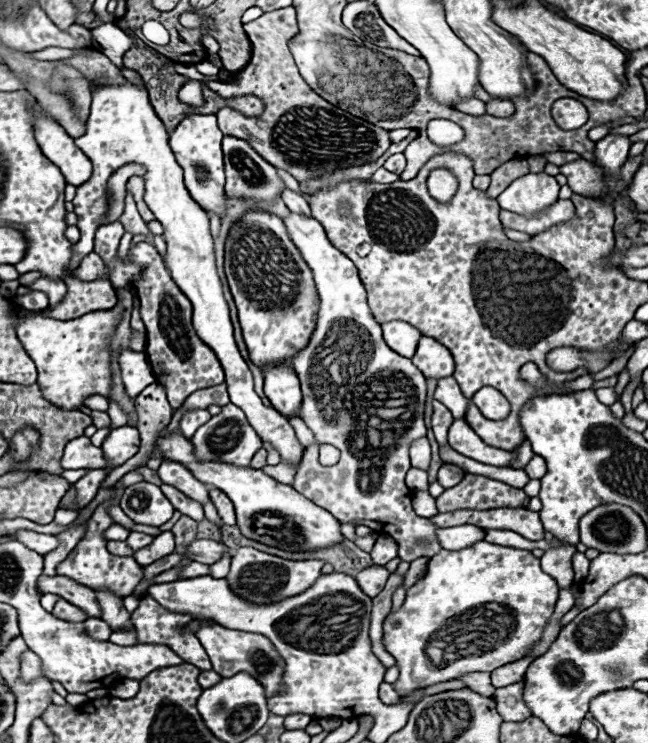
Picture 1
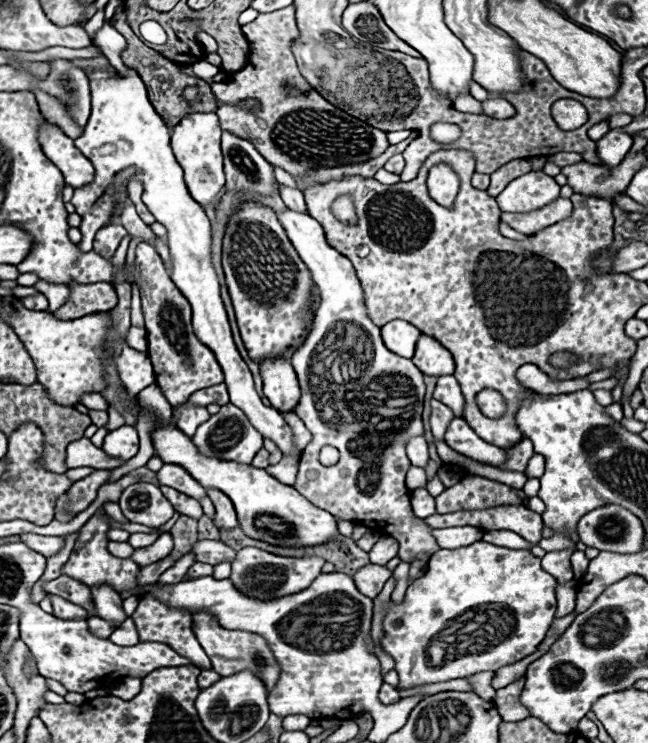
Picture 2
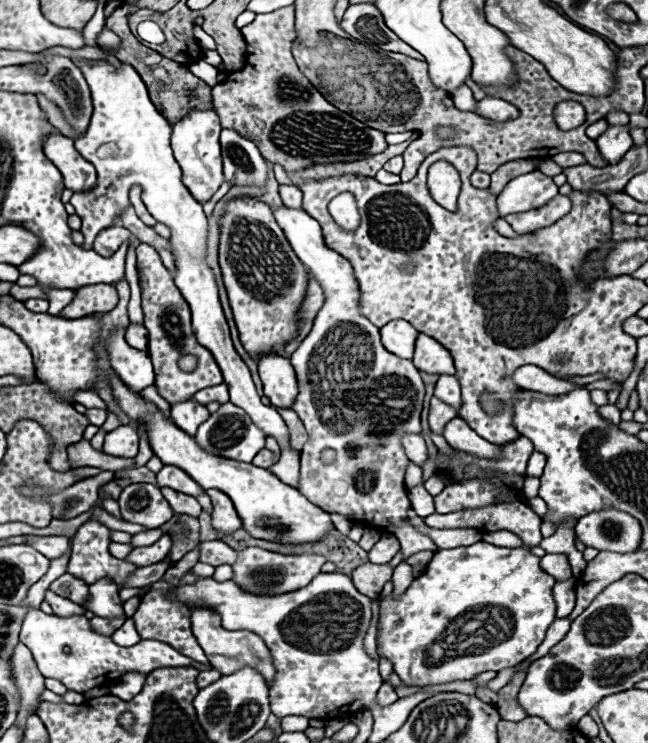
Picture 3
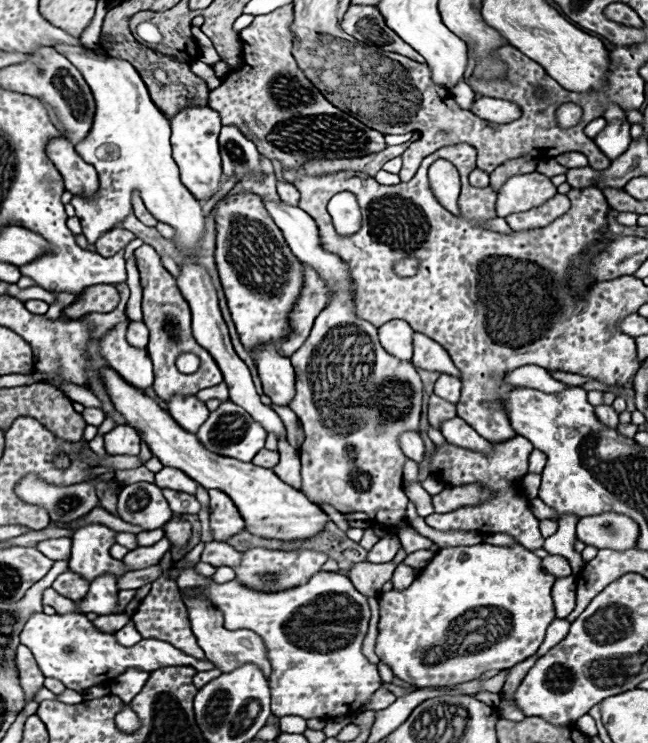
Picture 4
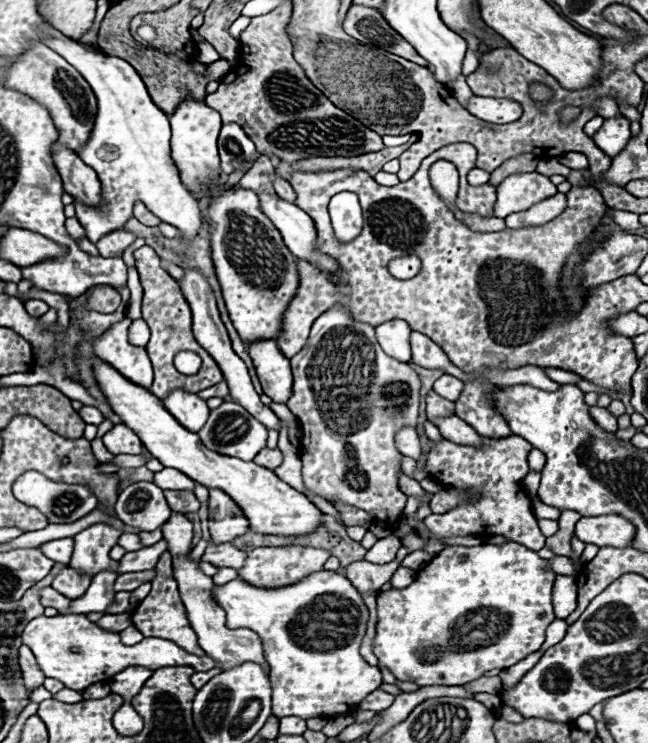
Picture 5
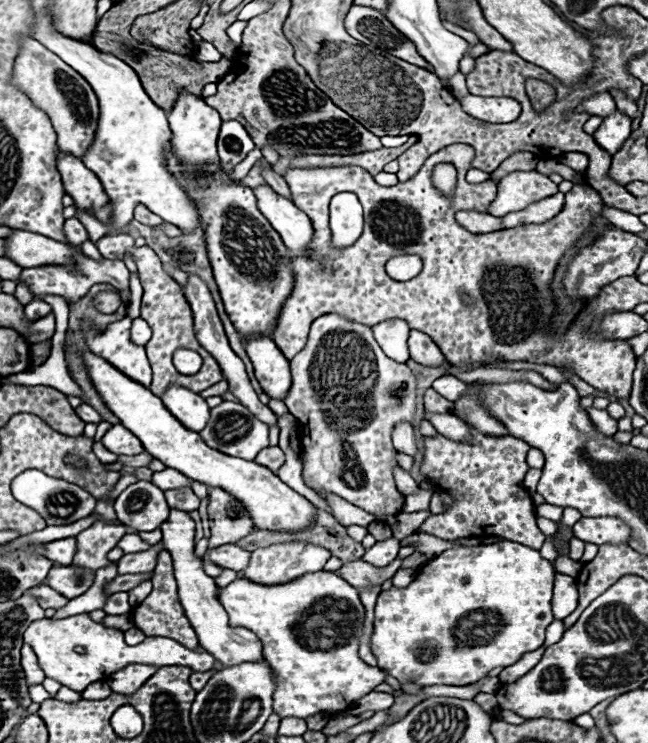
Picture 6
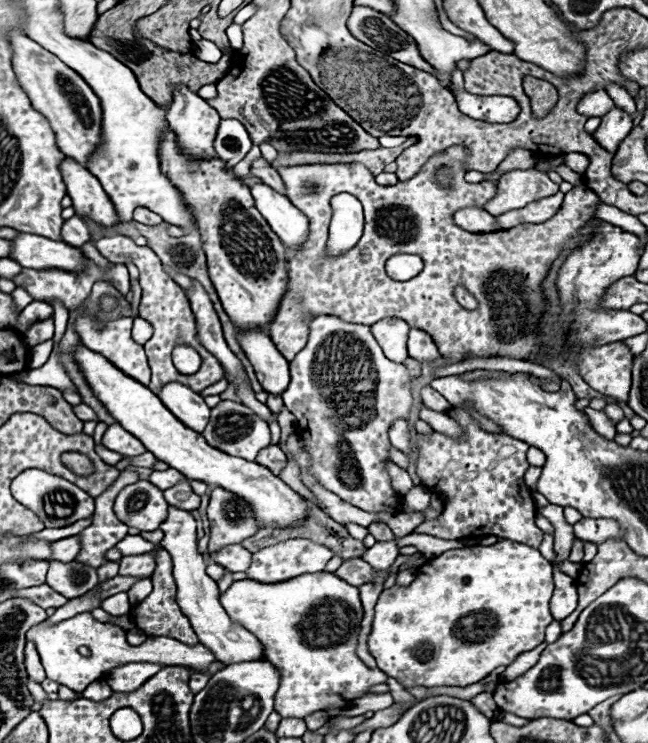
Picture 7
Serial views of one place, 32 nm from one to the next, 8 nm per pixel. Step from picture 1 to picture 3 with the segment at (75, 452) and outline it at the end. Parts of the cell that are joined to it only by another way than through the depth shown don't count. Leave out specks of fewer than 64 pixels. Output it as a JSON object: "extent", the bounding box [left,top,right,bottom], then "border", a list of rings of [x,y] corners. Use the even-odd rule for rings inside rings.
{"extent":[68,438,132,472],"border":[[[82,438],[80,442],[68,446],[68,458],[70,458],[70,466],[72,468],[92,466],[92,468],[112,470],[112,472],[114,470],[122,470],[122,468],[132,464],[130,458],[114,458],[114,456],[108,456],[104,452],[94,450],[86,438]]]}

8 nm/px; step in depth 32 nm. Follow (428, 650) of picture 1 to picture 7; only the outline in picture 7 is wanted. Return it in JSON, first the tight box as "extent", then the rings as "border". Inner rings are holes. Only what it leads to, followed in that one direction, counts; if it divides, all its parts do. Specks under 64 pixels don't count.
{"extent":[368,540,554,686],"border":[[[498,540],[492,546],[470,546],[470,548],[456,548],[456,550],[446,550],[444,554],[428,560],[424,566],[418,568],[416,580],[408,586],[392,586],[388,590],[382,590],[378,604],[376,604],[376,614],[374,614],[374,624],[372,624],[372,634],[368,638],[368,650],[376,658],[378,668],[384,670],[388,676],[396,678],[402,686],[470,686],[486,678],[494,668],[498,666],[510,666],[514,658],[518,658],[524,650],[532,650],[538,644],[544,642],[544,630],[546,626],[554,620],[550,614],[550,598],[552,598],[552,562],[540,556],[540,552],[532,546],[512,542],[512,540]]]}

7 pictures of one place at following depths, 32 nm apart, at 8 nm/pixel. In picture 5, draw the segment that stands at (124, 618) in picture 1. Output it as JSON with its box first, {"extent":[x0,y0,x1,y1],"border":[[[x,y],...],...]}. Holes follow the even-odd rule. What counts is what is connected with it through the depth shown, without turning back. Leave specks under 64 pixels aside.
{"extent":[66,570,118,614],"border":[[[106,570],[94,576],[92,586],[86,594],[78,600],[72,600],[72,608],[66,614],[88,614],[88,612],[102,612],[106,614],[108,606],[114,602],[114,580],[118,574]]]}

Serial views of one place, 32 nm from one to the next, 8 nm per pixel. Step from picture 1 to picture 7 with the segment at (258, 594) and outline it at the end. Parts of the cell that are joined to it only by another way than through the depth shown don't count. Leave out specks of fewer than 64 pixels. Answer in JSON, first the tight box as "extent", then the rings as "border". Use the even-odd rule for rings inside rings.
{"extent":[246,540,334,582],"border":[[[286,540],[254,552],[246,574],[256,582],[284,582],[300,574],[322,572],[332,556],[334,552],[322,544],[310,540]]]}

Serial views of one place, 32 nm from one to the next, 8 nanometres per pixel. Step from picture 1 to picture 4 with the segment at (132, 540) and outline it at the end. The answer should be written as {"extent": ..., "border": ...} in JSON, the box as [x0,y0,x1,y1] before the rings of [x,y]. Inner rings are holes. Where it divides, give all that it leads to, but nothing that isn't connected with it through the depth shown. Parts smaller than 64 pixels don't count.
{"extent":[136,528,164,546],"border":[[[156,528],[156,530],[146,530],[146,532],[136,534],[136,544],[138,544],[138,546],[148,546],[148,544],[154,544],[156,540],[160,540],[162,536],[164,536],[162,528]]]}

